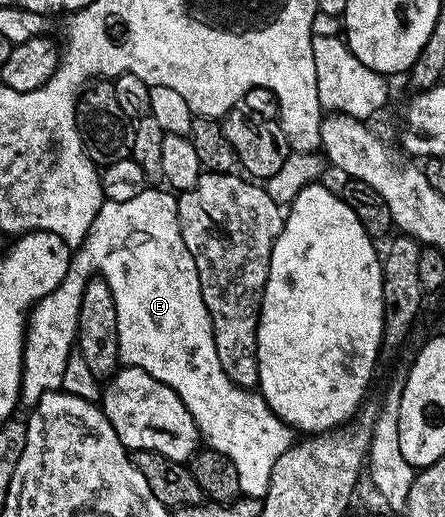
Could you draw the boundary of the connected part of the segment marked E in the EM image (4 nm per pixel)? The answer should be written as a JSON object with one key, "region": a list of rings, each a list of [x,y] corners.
{"region":[[[148,186],[136,198],[127,199],[126,202],[105,199],[104,204],[98,210],[98,214],[90,226],[88,237],[86,237],[84,243],[79,248],[75,249],[72,263],[76,266],[76,272],[92,272],[99,279],[105,280],[114,294],[116,325],[118,326],[118,338],[120,339],[120,360],[125,365],[146,370],[146,374],[158,378],[158,382],[162,382],[174,389],[182,398],[184,405],[188,407],[189,417],[193,421],[198,420],[198,428],[207,442],[205,445],[211,451],[216,451],[221,456],[227,457],[232,465],[234,465],[236,473],[239,475],[241,493],[249,499],[262,500],[268,492],[270,474],[273,473],[274,462],[278,460],[287,448],[291,448],[295,443],[295,431],[274,415],[263,395],[259,392],[252,393],[249,389],[240,388],[234,382],[230,382],[230,378],[226,378],[226,370],[222,370],[222,362],[218,362],[218,350],[214,350],[212,319],[206,310],[206,302],[202,302],[202,286],[198,282],[198,266],[194,266],[194,254],[190,254],[190,250],[186,250],[186,242],[182,242],[182,230],[180,229],[180,219],[178,218],[178,206],[176,205],[177,197],[163,187],[160,187],[161,189],[156,187],[160,186]]]}

